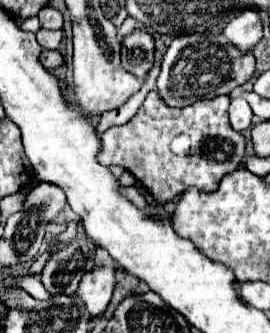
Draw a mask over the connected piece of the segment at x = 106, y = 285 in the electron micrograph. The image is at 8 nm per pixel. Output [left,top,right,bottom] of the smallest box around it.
[76,265,118,317]

